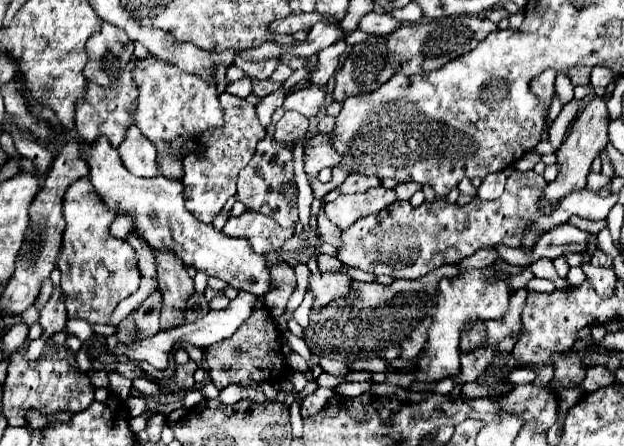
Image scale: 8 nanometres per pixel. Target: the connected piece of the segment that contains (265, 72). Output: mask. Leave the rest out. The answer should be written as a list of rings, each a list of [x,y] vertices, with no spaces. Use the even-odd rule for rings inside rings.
[[[236,55],[234,59],[234,65],[240,67],[246,75],[250,77],[256,77],[256,79],[268,79],[272,75],[272,71],[278,67],[278,59],[272,57],[272,59],[262,59],[262,61],[248,61],[248,59],[242,59],[240,55]]]

